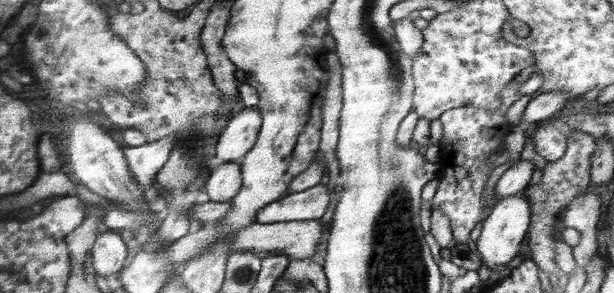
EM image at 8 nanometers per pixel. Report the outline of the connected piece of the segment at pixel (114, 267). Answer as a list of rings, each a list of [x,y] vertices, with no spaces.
[[[102,229],[92,244],[92,265],[95,273],[103,277],[120,272],[129,255],[119,231],[106,232]]]

